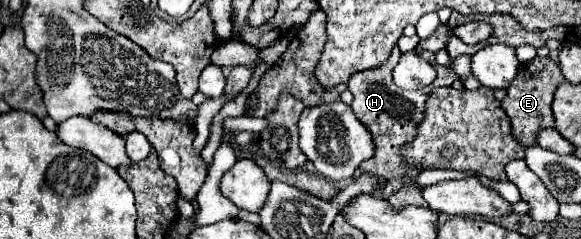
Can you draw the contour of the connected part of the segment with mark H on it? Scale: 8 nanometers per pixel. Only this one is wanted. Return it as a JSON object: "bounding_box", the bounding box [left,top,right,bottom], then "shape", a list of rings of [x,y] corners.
{"bounding_box":[348,46,458,180],"shape":[[[396,46],[392,50],[392,58],[388,58],[388,64],[382,64],[378,68],[372,70],[364,70],[364,72],[356,72],[350,76],[348,80],[348,90],[354,94],[354,102],[352,102],[352,110],[356,114],[356,118],[370,130],[372,134],[372,142],[374,142],[374,156],[368,162],[360,164],[360,170],[370,172],[378,178],[384,180],[392,180],[398,176],[416,176],[422,168],[412,168],[412,166],[404,166],[400,160],[400,146],[410,142],[416,136],[416,124],[422,118],[424,112],[424,102],[430,96],[430,92],[434,90],[434,86],[450,86],[458,76],[444,66],[436,64],[436,80],[432,86],[408,92],[402,90],[394,84],[392,80],[392,68],[398,64],[400,60],[400,48]]]}

